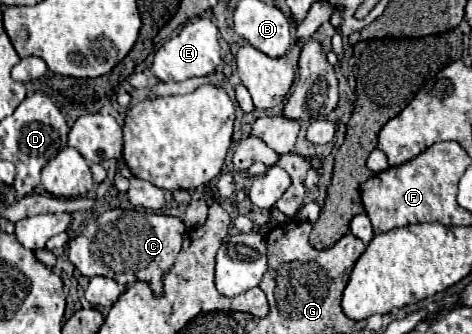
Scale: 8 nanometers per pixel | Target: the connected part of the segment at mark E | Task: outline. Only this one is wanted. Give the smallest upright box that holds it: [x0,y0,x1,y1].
[152,18,220,82]

